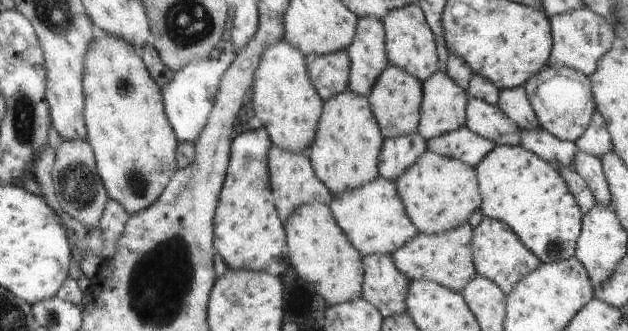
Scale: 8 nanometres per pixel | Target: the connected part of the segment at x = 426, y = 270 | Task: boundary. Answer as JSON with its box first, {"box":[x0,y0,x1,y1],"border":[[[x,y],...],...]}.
{"box":[391,222,477,293],"border":[[[468,222],[458,226],[458,228],[452,228],[448,232],[440,232],[440,234],[428,236],[427,234],[417,233],[408,244],[404,244],[391,257],[396,268],[403,275],[406,275],[409,281],[427,280],[436,282],[444,288],[450,288],[454,292],[461,293],[466,284],[477,275],[471,246],[472,235],[473,228]]]}

